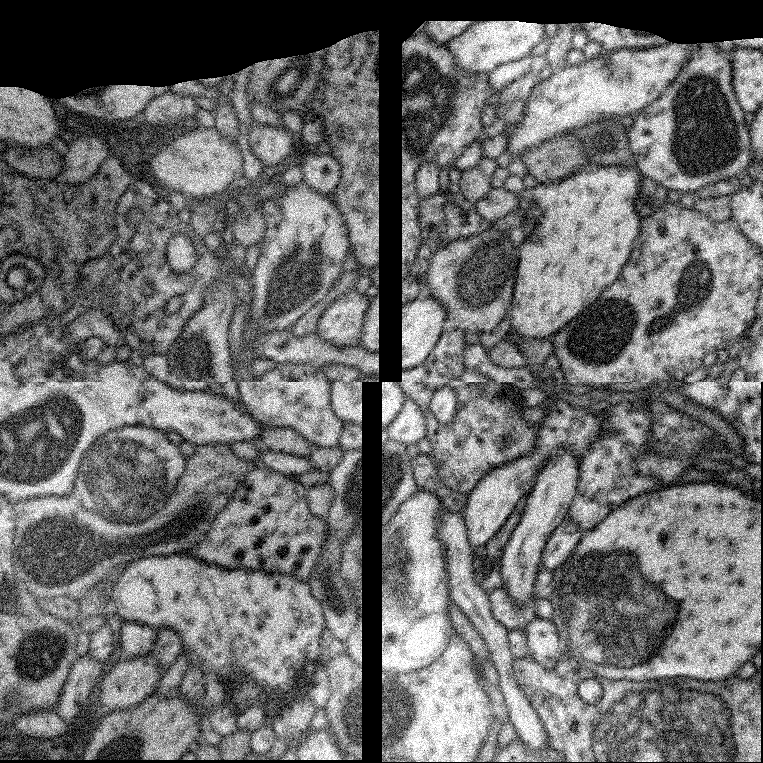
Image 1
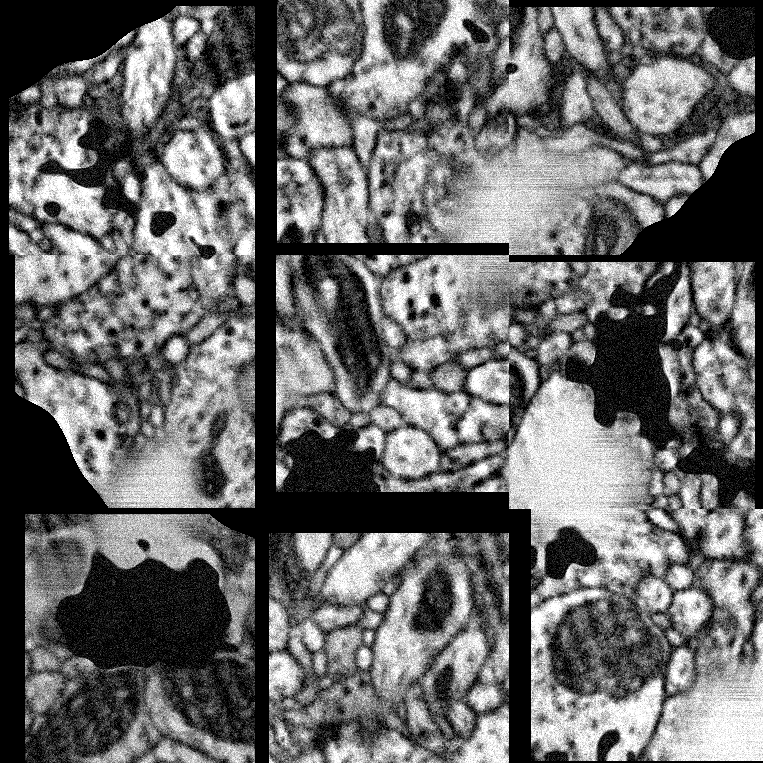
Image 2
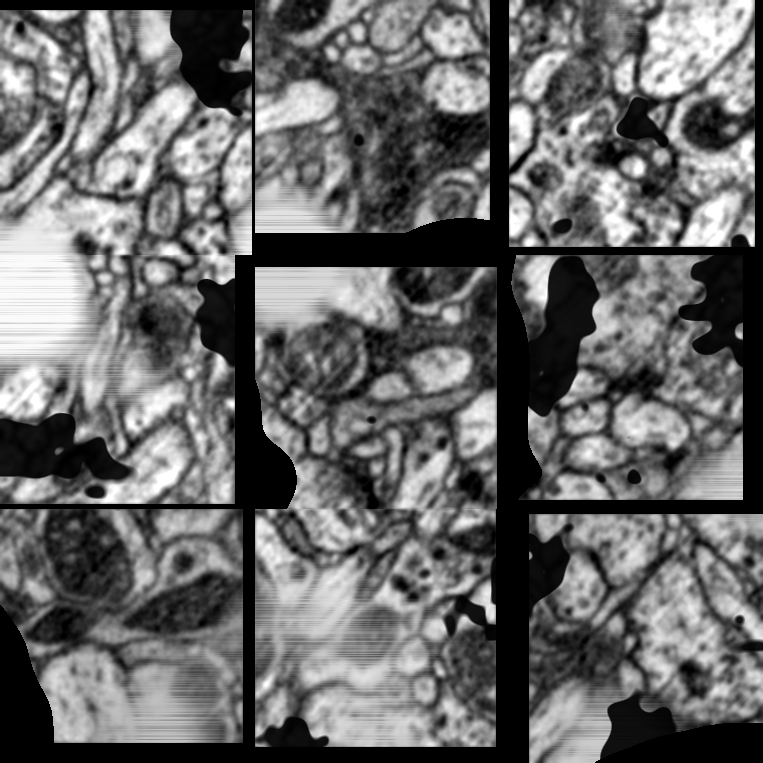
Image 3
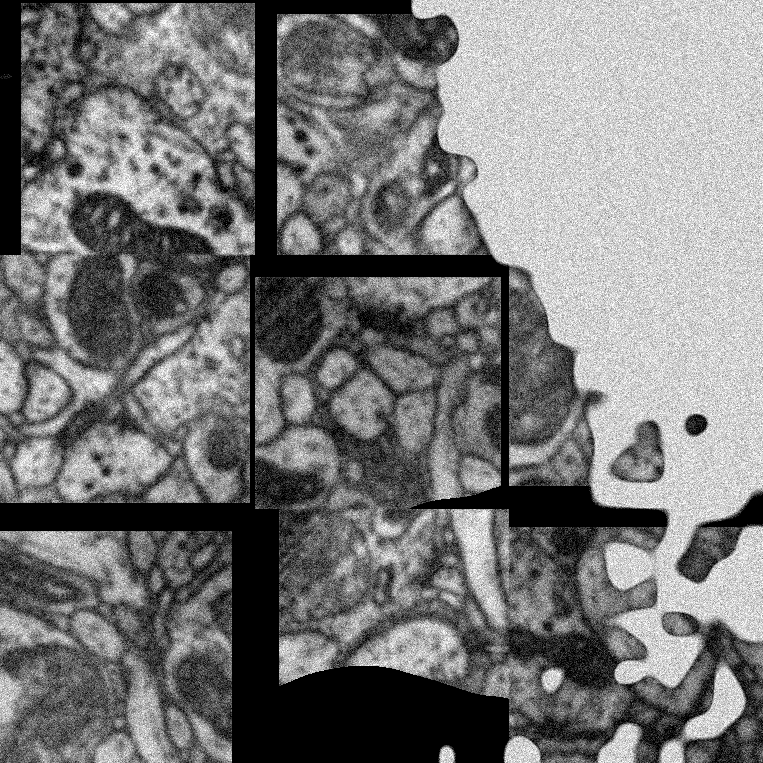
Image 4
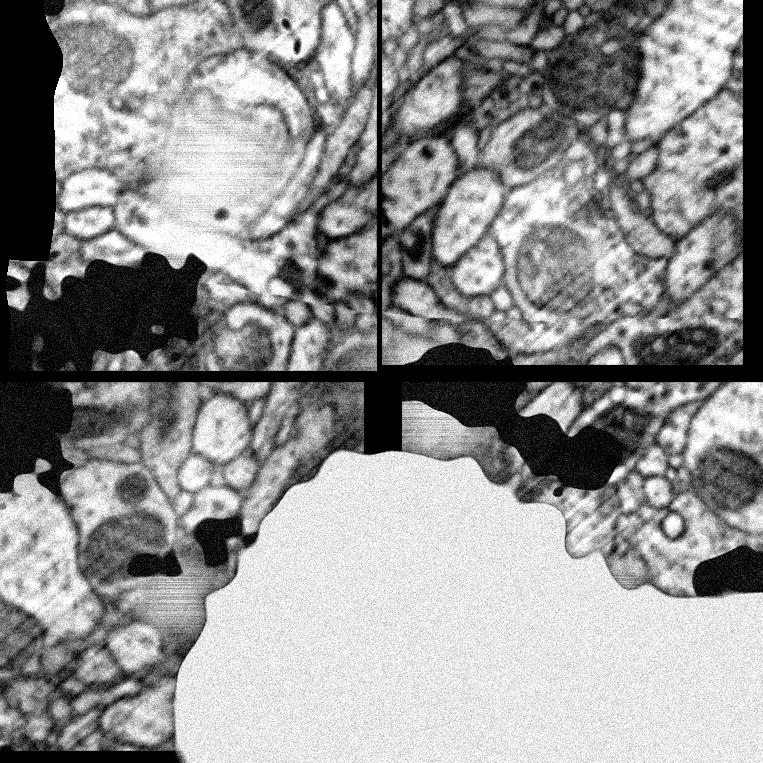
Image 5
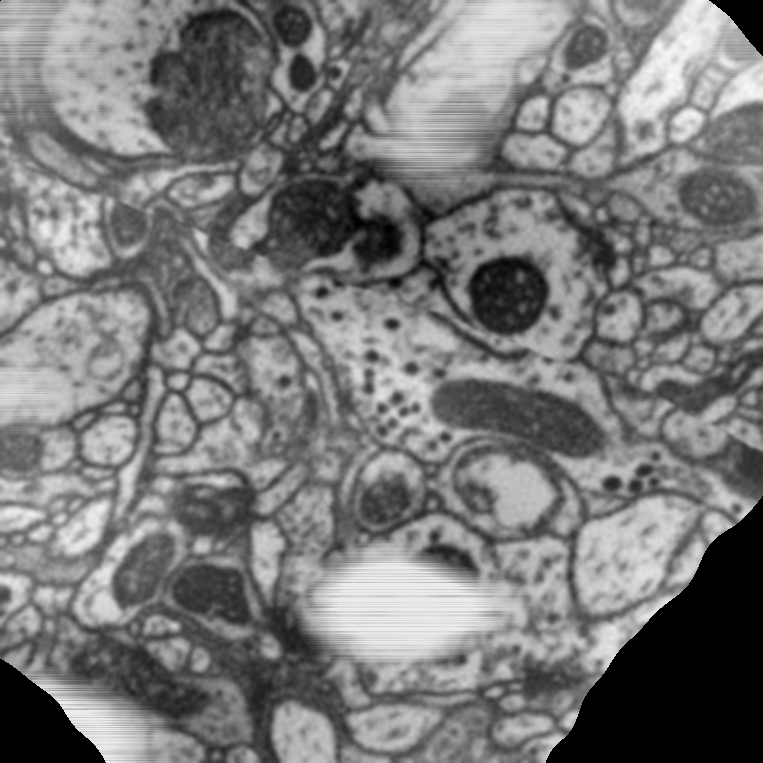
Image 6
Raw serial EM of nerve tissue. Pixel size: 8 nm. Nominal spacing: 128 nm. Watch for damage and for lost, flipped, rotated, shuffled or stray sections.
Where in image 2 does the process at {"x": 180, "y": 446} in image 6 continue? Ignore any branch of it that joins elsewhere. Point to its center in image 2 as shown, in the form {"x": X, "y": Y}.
{"x": 715, "y": 273}

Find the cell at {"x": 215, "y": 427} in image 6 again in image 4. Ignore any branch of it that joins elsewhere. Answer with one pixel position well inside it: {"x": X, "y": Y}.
{"x": 102, "y": 456}

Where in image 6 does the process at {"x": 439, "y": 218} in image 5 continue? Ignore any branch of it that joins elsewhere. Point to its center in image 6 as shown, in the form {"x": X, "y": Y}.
{"x": 110, "y": 441}

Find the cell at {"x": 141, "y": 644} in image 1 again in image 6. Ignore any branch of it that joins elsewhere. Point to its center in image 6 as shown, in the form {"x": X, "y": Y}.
{"x": 618, "y": 318}

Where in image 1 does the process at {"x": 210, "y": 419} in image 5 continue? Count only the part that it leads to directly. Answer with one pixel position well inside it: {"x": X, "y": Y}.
{"x": 268, "y": 627}

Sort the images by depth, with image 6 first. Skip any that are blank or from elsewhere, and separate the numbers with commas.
6, 4, 1, 2, 3, 5

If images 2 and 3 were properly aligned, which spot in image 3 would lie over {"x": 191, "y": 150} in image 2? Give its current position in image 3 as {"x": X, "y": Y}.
{"x": 567, "y": 608}

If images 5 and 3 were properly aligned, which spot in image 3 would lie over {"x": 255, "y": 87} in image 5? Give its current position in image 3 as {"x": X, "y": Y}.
{"x": 15, "y": 48}

